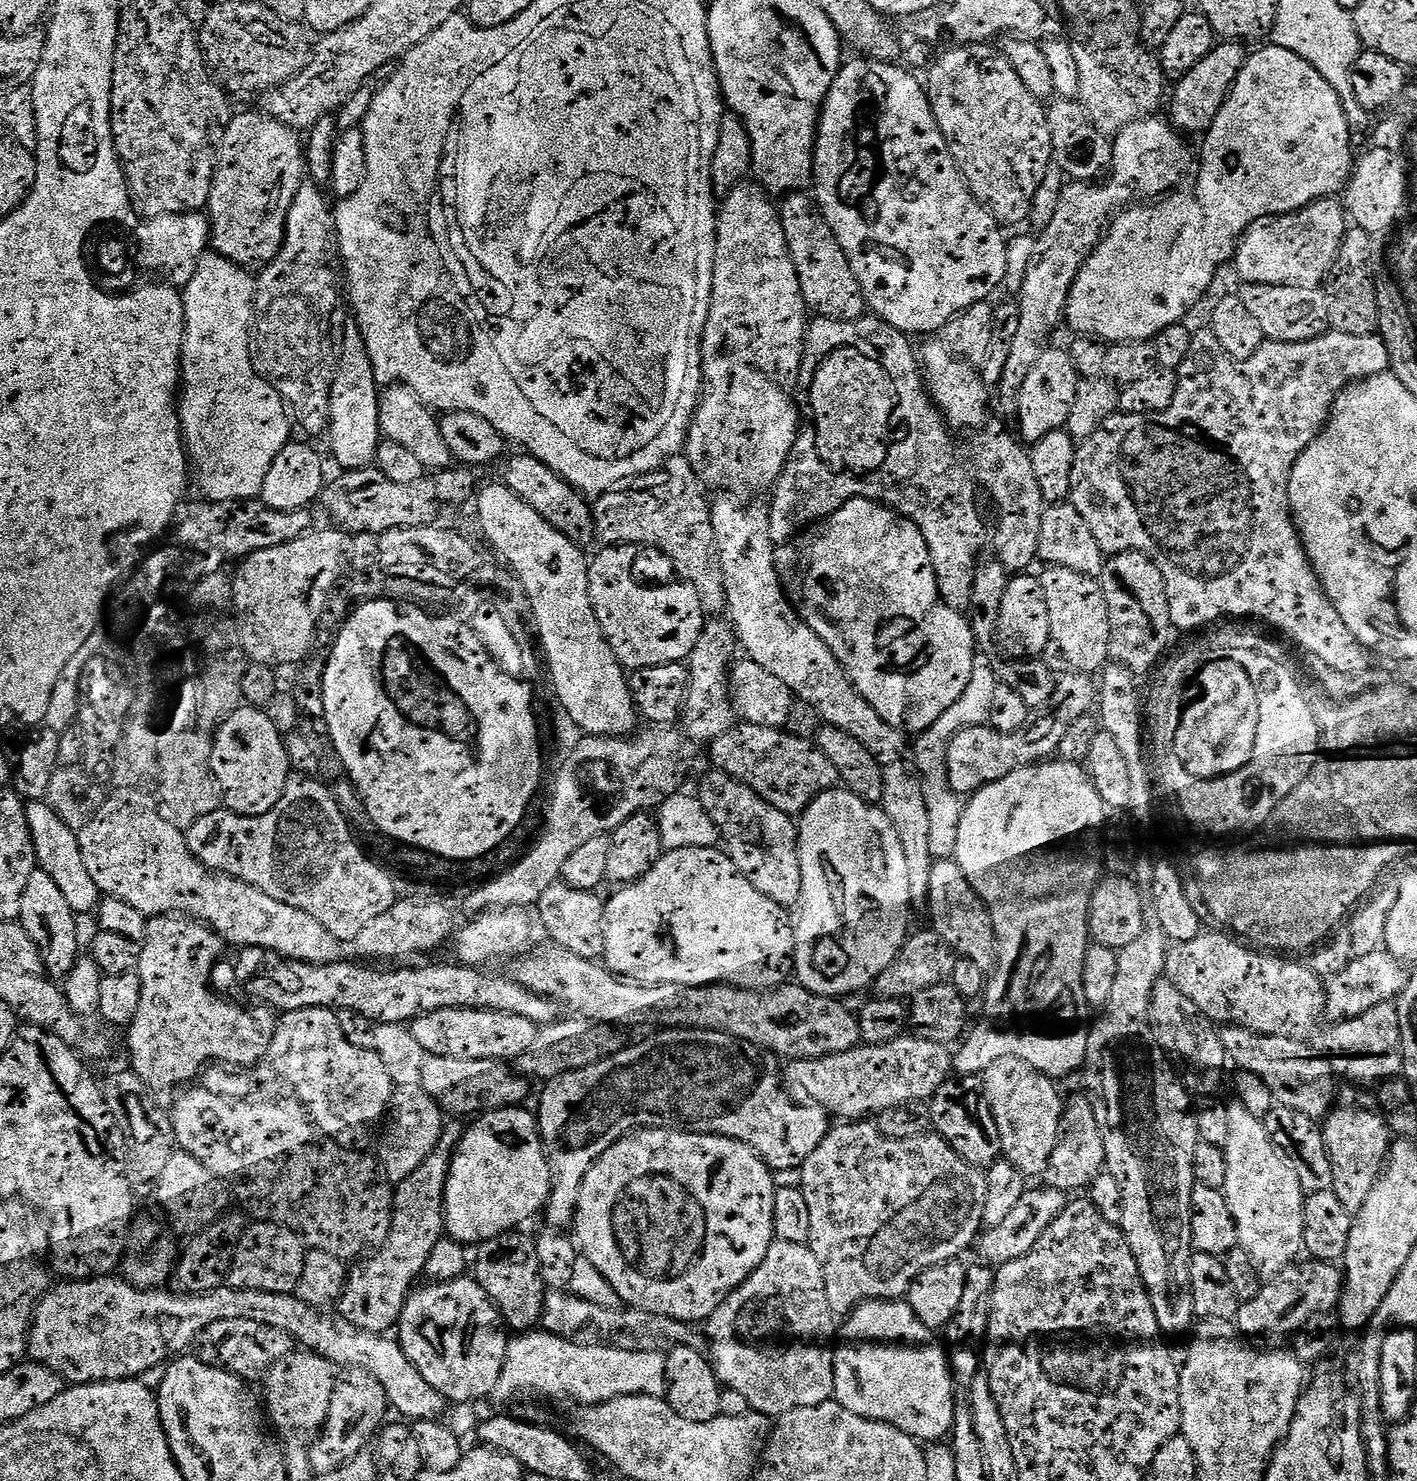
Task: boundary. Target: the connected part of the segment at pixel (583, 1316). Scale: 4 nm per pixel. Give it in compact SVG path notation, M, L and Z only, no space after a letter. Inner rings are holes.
M552 1290L545 1295L544 1310L548 1315L545 1315L542 1321L543 1331L566 1342L574 1342L578 1346L617 1348L631 1352L664 1352L673 1346L701 1347L700 1336L692 1329L695 1327L691 1323L627 1306L598 1306L586 1298L575 1298L575 1306L580 1307L577 1312L564 1312L568 1308L568 1303L573 1303L573 1300L574 1297L568 1290ZM552 1312L564 1313L561 1316L552 1316Z

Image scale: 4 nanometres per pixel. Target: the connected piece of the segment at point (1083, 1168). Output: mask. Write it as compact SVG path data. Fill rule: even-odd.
M1068 1096L1063 1105L1057 1145L1054 1146L1054 1152L1042 1175L1043 1183L1069 1194L1076 1194L1079 1188L1087 1189L1105 1171L1104 1159L1108 1152L1104 1149L1104 1138L1105 1133L1095 1121L1091 1099L1088 1096Z

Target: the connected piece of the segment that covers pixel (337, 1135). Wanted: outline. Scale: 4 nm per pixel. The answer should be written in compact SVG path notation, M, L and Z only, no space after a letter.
M303 1008L302 1010L294 1010L293 1012L283 1013L279 1017L276 1025L276 1033L273 1041L268 1044L267 1059L272 1060L270 1066L272 1072L283 1073L288 1079L292 1080L292 1084L301 1088L303 1095L307 1097L308 1103L312 1104L312 1119L316 1121L316 1125L327 1134L331 1140L337 1140L344 1148L354 1148L357 1150L368 1150L373 1147L374 1141L378 1136L378 1129L381 1127L382 1121L385 1119L386 1113L389 1111L390 1105L393 1103L394 1085L390 1078L390 1073L386 1070L386 1065L383 1064L382 1058L378 1058L378 1054L370 1049L363 1049L359 1046L354 1046L353 1043L346 1038L342 1032L342 1026L339 1025L337 1013L331 1008Z

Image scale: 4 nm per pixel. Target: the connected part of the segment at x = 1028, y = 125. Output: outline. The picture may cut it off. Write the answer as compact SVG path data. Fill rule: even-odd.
M985 42L982 44L961 44L959 46L952 46L949 52L944 52L935 57L931 61L930 67L927 69L928 80L926 79L926 91L928 93L928 101L932 107L934 118L938 122L938 130L942 130L942 134L946 138L946 146L948 153L954 158L954 162L959 166L960 173L964 175L964 181L968 184L968 189L974 194L974 198L978 203L984 205L985 208L991 212L992 217L995 218L996 223L1001 226L1007 224L1020 224L1029 219L1032 215L1032 203L1038 194L1038 190L1046 183L1044 176L1048 172L1048 167L1053 167L1053 151L1052 151L1052 138L1050 126L1048 125L1048 114L1045 105L1037 100L1034 94L1026 90L1026 85L1022 79L1018 78L1014 68L1004 56L1004 53L997 50L995 47L992 49L991 43Z

